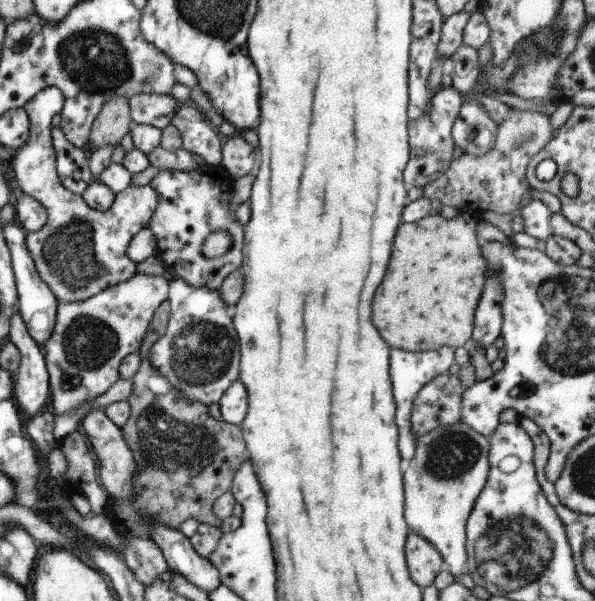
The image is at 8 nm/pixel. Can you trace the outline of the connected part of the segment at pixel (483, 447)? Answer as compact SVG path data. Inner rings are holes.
M457 423L451 427L437 427L417 439L415 445L415 455L409 461L407 471L403 473L403 485L405 485L405 523L411 533L421 535L437 551L443 555L445 569L453 575L455 583L461 583L461 577L467 573L467 535L465 535L465 525L467 519L473 511L473 505L479 497L479 493L485 487L487 473L489 473L489 439L467 427L465 423Z

